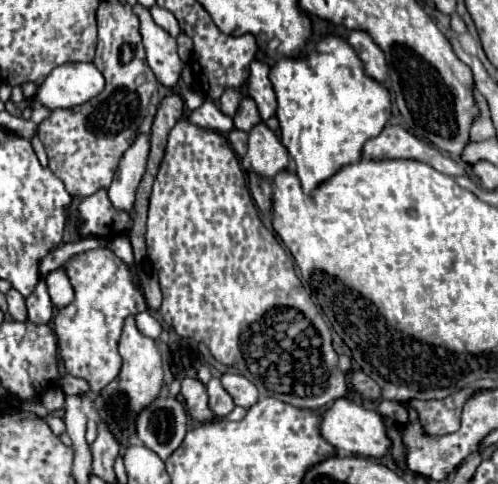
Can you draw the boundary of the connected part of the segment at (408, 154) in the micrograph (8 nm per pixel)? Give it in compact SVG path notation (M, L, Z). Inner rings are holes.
M387 124L383 132L365 142L363 154L369 160L419 160L449 176L467 176L467 168L453 158L441 154L435 146L415 138L401 126Z

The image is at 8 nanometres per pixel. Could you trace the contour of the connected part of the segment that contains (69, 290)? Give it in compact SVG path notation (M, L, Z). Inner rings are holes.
M59 268L59 270L51 272L45 282L47 282L51 302L57 310L65 308L69 302L73 302L73 286L69 282L69 276L67 276L65 268Z

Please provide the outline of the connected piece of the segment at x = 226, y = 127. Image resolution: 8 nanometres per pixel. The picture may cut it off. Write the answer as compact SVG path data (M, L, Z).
M205 100L197 110L191 112L189 122L205 128L205 130L217 130L217 132L229 132L233 130L233 120L225 116L215 102Z

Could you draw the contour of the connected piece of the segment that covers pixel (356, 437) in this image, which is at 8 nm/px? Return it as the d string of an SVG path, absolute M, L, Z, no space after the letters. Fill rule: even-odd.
M343 398L335 400L335 404L323 414L321 436L327 442L331 442L335 448L347 450L349 454L365 456L365 458L383 458L391 448L391 440L387 436L383 418L377 412L363 408L361 404L355 404L351 400L343 400Z

